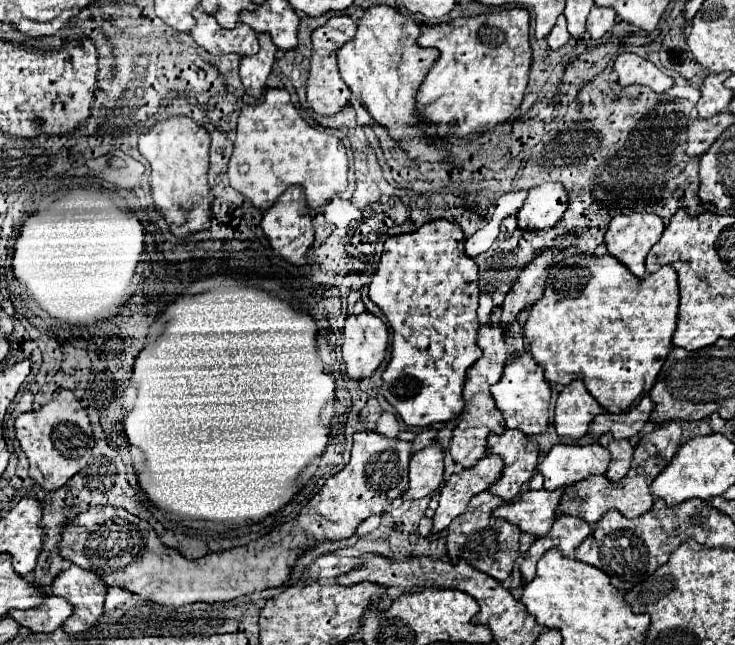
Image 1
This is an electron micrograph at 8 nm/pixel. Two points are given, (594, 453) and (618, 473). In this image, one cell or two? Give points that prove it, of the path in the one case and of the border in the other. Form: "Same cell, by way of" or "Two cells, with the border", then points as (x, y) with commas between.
Two cells, with the border (597, 441), (611, 453), (611, 461), (605, 475)

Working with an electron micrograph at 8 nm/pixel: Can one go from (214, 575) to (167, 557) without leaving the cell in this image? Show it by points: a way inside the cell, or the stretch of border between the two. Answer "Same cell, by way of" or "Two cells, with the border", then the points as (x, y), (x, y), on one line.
Same cell, by way of (187, 574)

